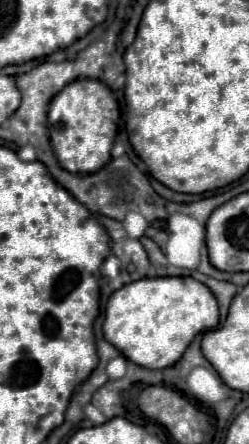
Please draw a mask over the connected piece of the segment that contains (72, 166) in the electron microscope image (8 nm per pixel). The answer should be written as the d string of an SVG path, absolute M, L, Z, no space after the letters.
M79 79L53 97L49 107L49 135L57 161L69 173L95 173L111 159L113 135L125 125L114 93L101 81Z

